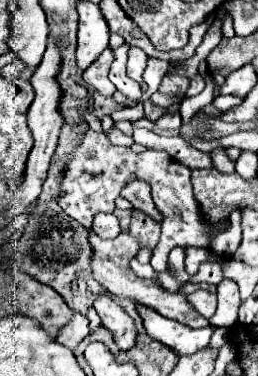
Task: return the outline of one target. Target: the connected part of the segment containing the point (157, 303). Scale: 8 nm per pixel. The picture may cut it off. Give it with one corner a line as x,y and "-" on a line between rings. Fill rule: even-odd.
89,231
89,243
91,243
91,271
93,271
93,277
107,289
111,291
113,295
119,295
119,297
125,297
125,299
131,299
131,301
137,301
137,303
143,303
155,311
159,311
163,317
167,319
173,319
173,321
179,321
187,327
207,327
209,321
187,301
187,297
183,293
169,293
165,289
161,289
159,285
155,285
151,279
139,279
131,267
129,267
129,259
131,255
137,255
137,251
141,249
141,243
137,237
129,235
127,231
123,231
117,239
111,239
111,241
103,241
99,239
93,231

